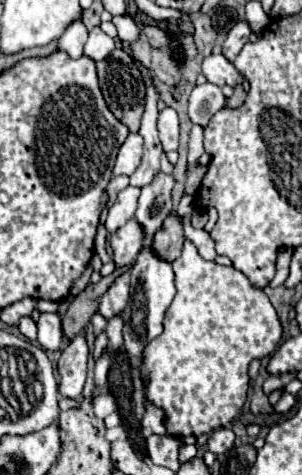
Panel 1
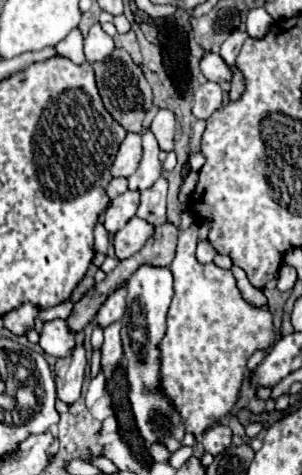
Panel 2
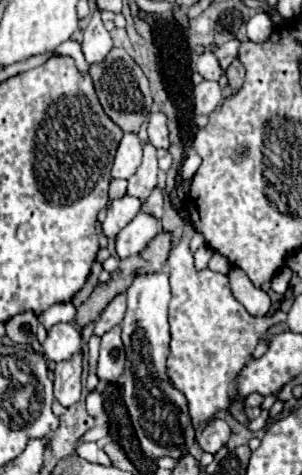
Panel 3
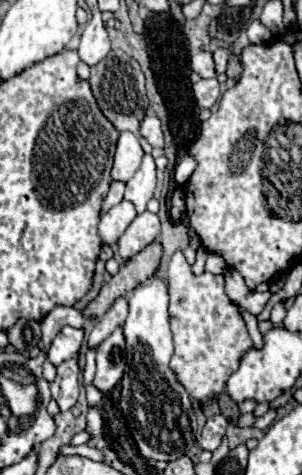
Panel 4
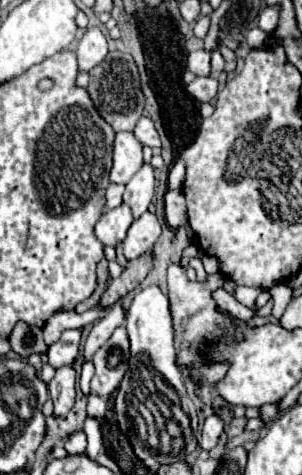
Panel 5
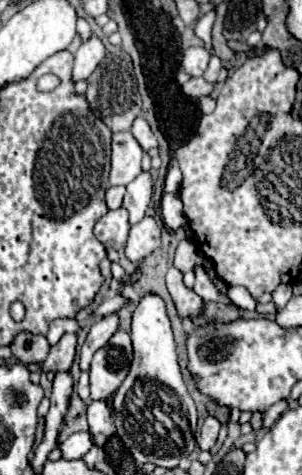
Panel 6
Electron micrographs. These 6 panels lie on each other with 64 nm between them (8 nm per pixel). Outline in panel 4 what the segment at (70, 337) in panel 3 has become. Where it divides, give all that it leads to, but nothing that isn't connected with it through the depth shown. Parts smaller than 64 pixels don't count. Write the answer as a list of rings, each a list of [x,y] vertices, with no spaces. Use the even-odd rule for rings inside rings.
[[[64,326],[62,332],[52,340],[52,346],[48,350],[48,360],[52,364],[62,364],[64,360],[74,358],[80,350],[82,340],[84,340],[84,334],[80,328]]]

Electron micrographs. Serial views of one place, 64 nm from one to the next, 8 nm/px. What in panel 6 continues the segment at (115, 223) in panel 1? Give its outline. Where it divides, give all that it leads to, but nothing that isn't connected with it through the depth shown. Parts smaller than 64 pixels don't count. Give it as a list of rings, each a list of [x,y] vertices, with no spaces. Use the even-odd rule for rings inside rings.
[[[118,208],[118,210],[110,210],[106,216],[98,220],[94,234],[106,248],[120,250],[126,246],[128,230],[130,230],[128,212],[124,212],[124,208]]]

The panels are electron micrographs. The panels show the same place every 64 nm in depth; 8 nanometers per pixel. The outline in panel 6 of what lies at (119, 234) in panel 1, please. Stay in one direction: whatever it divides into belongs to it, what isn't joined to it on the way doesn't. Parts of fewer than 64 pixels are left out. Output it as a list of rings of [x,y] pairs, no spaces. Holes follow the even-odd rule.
[[[146,216],[136,226],[130,228],[128,244],[126,244],[126,258],[132,262],[142,262],[160,246],[160,228],[154,218]]]

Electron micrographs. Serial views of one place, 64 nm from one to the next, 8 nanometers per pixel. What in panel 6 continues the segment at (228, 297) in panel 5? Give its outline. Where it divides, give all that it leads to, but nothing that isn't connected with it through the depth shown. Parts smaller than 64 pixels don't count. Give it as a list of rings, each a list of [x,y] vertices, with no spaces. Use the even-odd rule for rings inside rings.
[[[196,266],[196,284],[194,284],[194,292],[204,298],[204,300],[214,300],[214,302],[222,302],[222,304],[232,304],[228,296],[222,296],[214,284],[210,282],[210,278],[206,276],[206,272],[202,270],[202,266]]]

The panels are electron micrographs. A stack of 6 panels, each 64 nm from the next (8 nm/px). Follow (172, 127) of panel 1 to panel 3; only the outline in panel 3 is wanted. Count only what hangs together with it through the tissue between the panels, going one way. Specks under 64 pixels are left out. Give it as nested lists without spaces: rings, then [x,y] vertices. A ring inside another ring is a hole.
[[[154,112],[148,118],[148,138],[156,148],[168,148],[168,130],[162,112]]]

